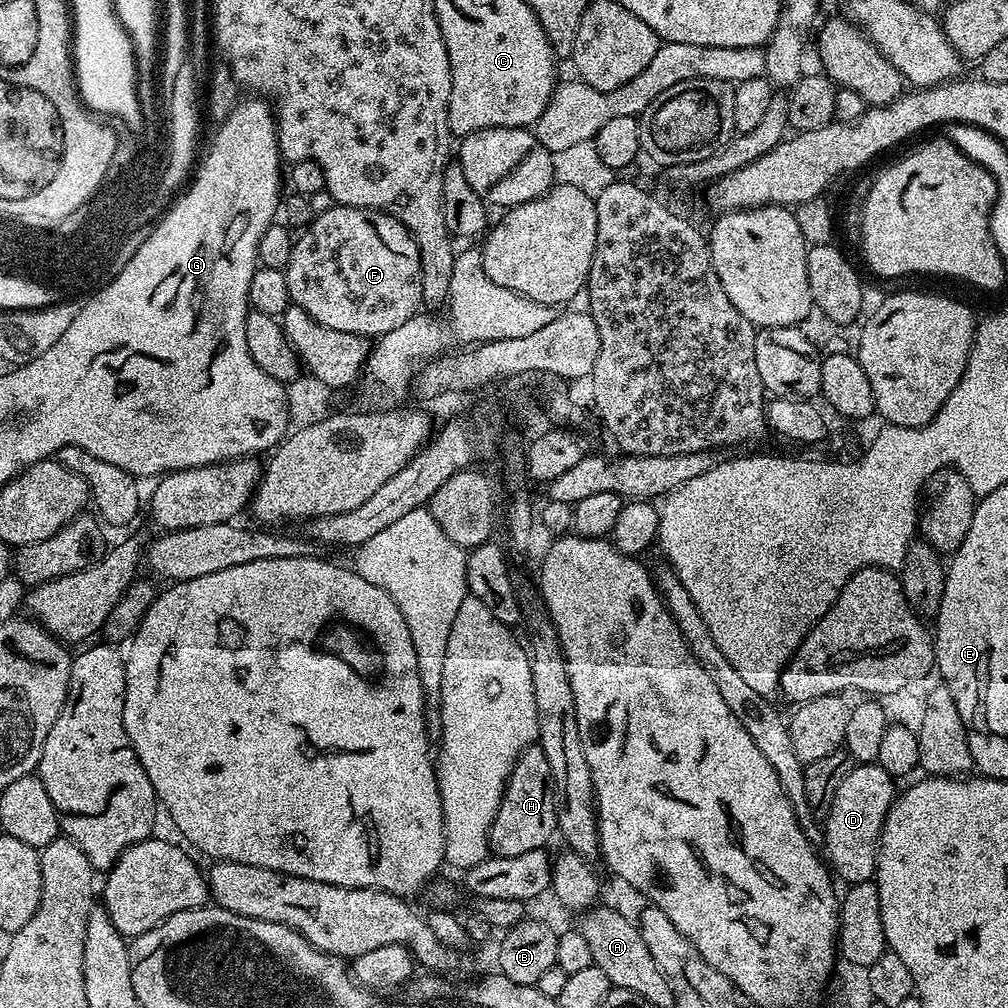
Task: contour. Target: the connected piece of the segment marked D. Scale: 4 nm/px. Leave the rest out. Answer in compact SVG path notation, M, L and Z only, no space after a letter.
M856 764L850 770L850 774L846 774L846 779L843 780L838 785L838 791L834 793L834 802L830 802L830 810L827 816L823 817L822 820L822 852L826 857L827 863L830 865L831 871L844 879L843 883L845 885L857 884L858 882L866 882L867 880L872 880L876 874L876 854L880 850L880 835L884 829L884 823L886 822L886 814L890 810L890 806L896 800L898 795L898 787L896 788L897 781L892 777L886 769L880 764Z

